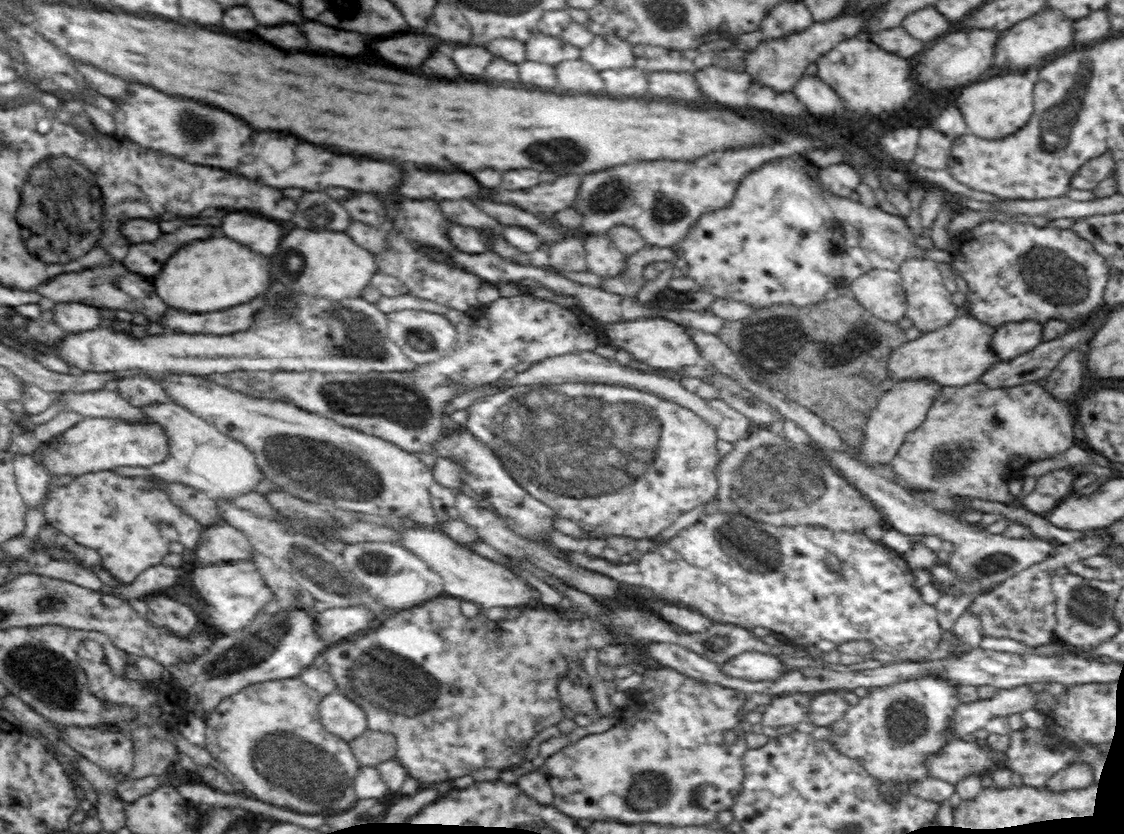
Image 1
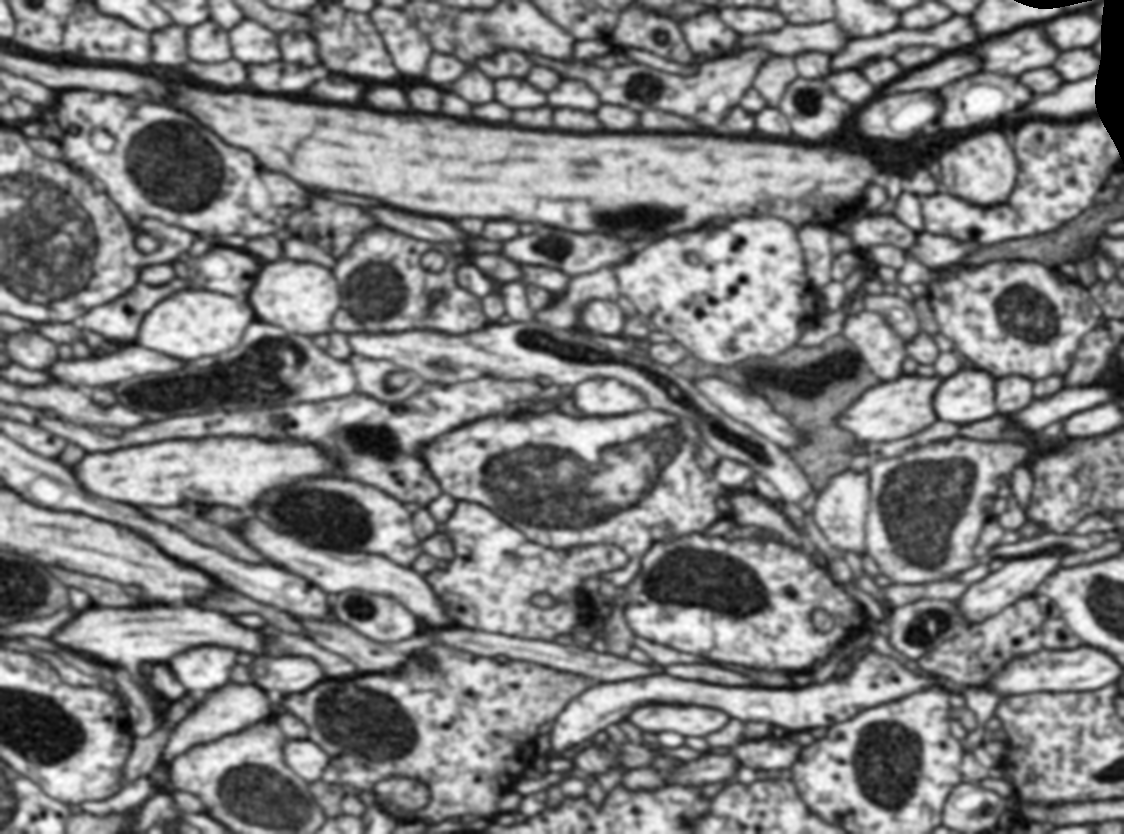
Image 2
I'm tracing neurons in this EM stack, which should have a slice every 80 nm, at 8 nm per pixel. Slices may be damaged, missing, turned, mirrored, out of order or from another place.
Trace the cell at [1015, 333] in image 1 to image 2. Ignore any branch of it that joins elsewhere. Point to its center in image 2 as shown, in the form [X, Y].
[969, 396]

